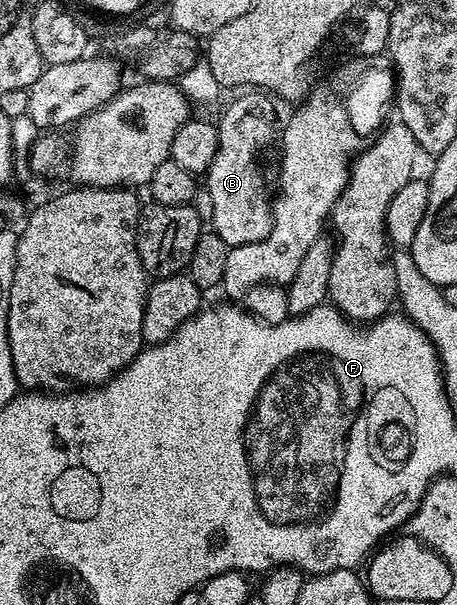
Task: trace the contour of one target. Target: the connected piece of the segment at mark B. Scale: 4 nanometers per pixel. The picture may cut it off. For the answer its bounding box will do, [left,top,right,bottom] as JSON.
[206,93,278,248]

